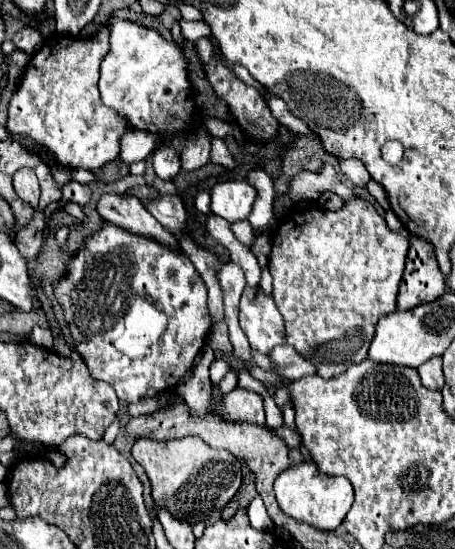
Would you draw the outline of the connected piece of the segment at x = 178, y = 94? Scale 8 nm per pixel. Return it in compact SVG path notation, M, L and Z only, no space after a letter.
M120 20L110 30L110 50L100 70L102 102L126 116L130 126L158 136L168 136L178 130L192 132L194 104L190 104L188 62L182 52L164 40L156 30L138 26L136 22Z

